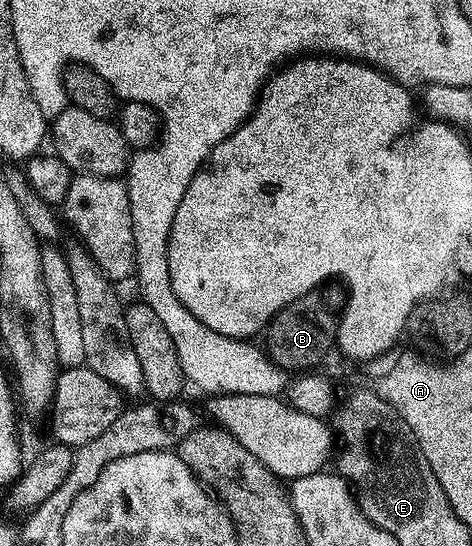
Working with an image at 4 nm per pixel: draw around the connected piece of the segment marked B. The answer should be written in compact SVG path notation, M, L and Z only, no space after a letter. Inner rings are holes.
M328 281L285 305L285 309L276 313L265 328L265 350L269 358L288 373L307 373L318 368L315 366L330 353L331 347L333 351L336 346L339 320L347 306L347 296L346 290L338 282Z

